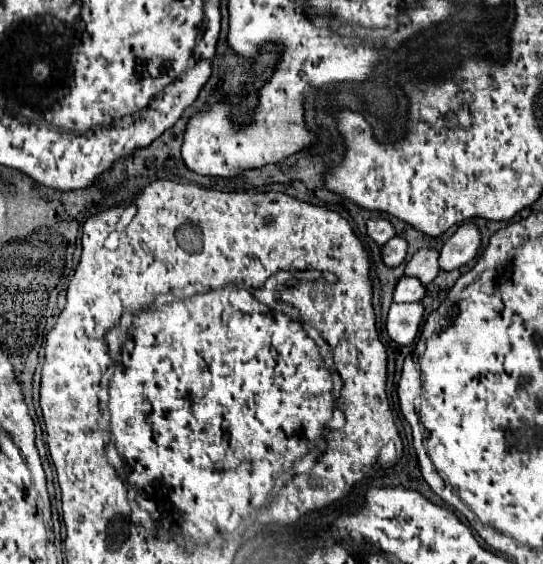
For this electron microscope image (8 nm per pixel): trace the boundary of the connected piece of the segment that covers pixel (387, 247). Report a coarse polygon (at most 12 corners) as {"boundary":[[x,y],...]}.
{"boundary":[[393,237],[381,247],[387,267],[397,267],[407,253],[407,241]]}

